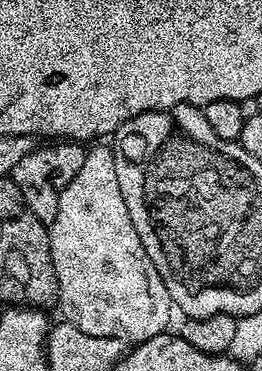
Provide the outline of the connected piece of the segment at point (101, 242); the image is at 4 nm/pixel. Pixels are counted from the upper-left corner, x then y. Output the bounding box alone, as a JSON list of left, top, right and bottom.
[48,147,174,342]

